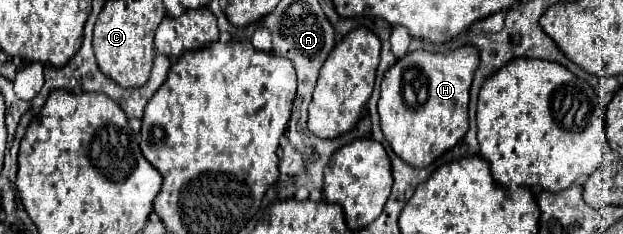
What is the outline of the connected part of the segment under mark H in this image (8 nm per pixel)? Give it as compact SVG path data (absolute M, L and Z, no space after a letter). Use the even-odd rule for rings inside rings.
M468 45L446 53L412 51L386 71L378 101L380 127L404 163L428 167L466 135L470 85L478 63L478 49Z

